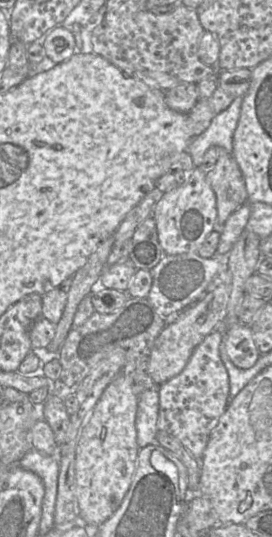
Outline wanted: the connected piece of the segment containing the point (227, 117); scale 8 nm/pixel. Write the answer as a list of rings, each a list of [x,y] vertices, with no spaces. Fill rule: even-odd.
[[[236,97],[230,106],[217,114],[209,127],[200,135],[192,138],[187,153],[191,156],[195,167],[203,162],[205,152],[212,146],[222,147],[232,153],[233,133],[237,127],[243,97]]]

